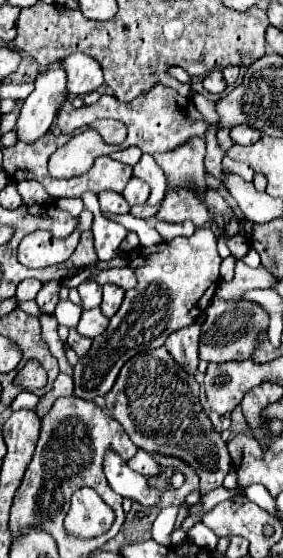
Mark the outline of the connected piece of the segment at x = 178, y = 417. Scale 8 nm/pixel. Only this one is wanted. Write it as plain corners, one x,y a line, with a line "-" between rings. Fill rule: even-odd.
165,346
154,349
152,353
160,362
150,362
150,354
142,352
122,366
114,388
104,398
110,416
118,420
134,444
148,454
180,458
196,472
202,468
202,494
220,488
224,476
232,468
232,460
224,440
214,430
200,404
200,384
192,374
176,364
-
138,434
152,438
138,438

